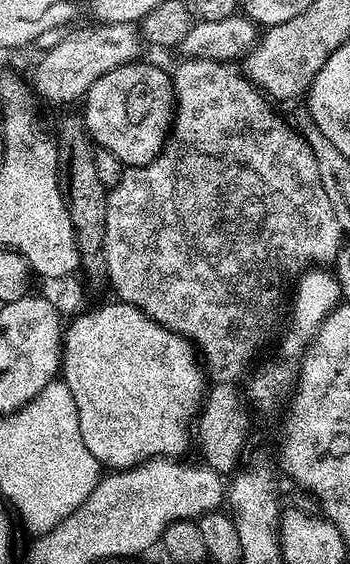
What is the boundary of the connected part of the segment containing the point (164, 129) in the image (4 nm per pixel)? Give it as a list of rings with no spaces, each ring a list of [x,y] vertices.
[[[134,62],[124,64],[107,74],[103,74],[90,86],[83,97],[85,109],[85,129],[93,137],[94,145],[110,152],[122,165],[130,168],[144,168],[161,153],[167,137],[171,132],[171,125],[175,115],[175,101],[173,99],[173,82],[168,71],[156,68],[153,64]]]

